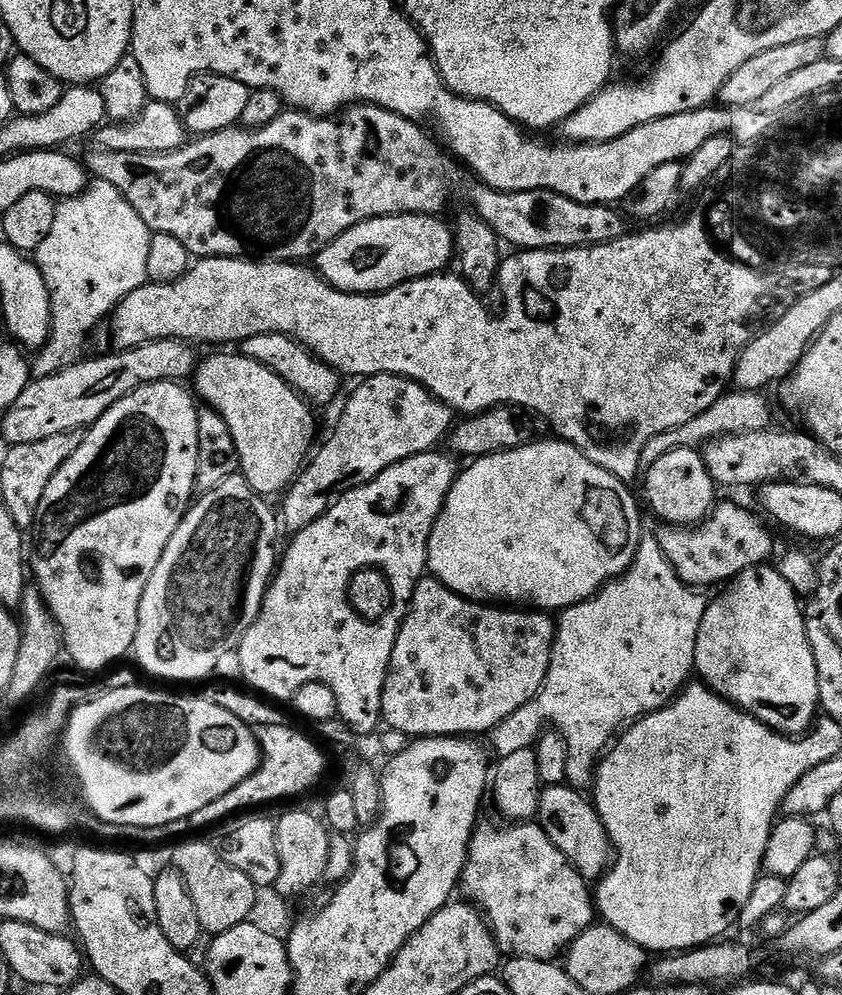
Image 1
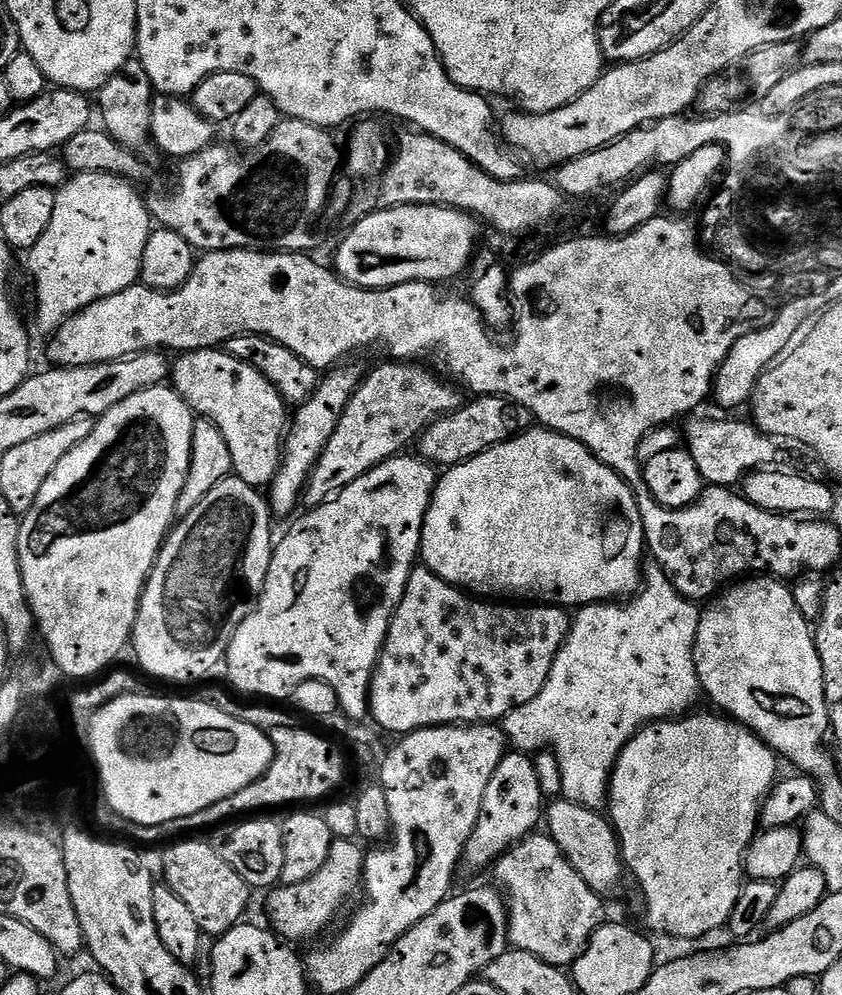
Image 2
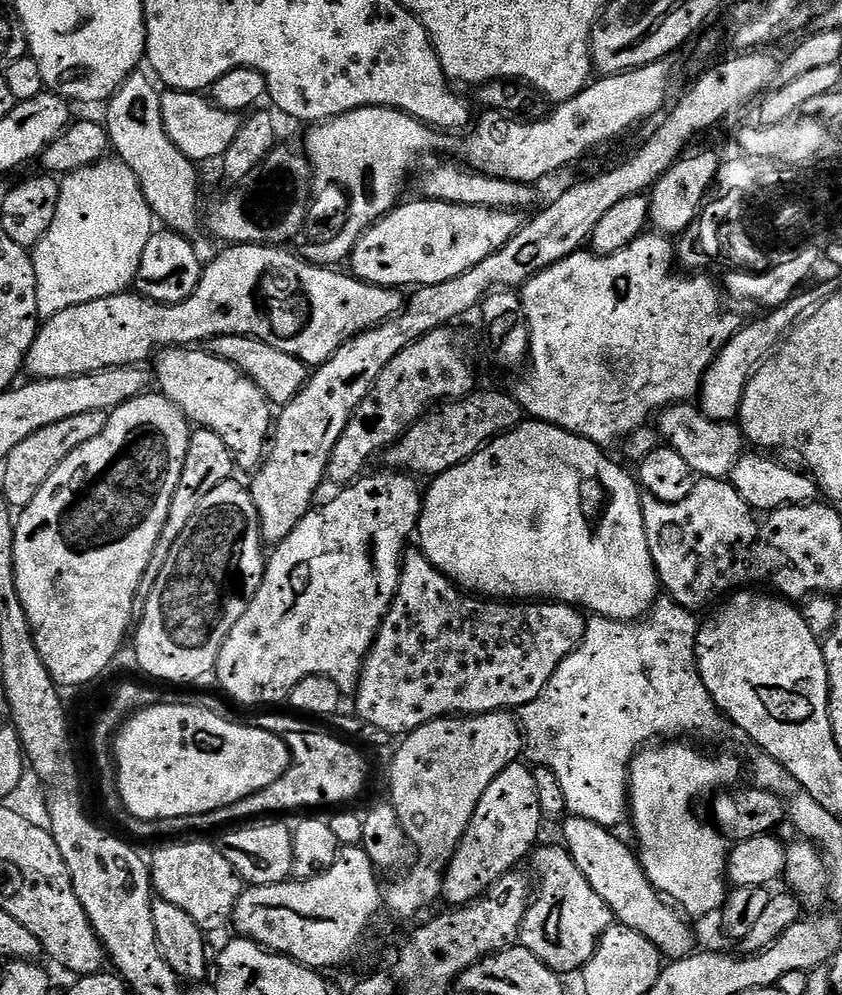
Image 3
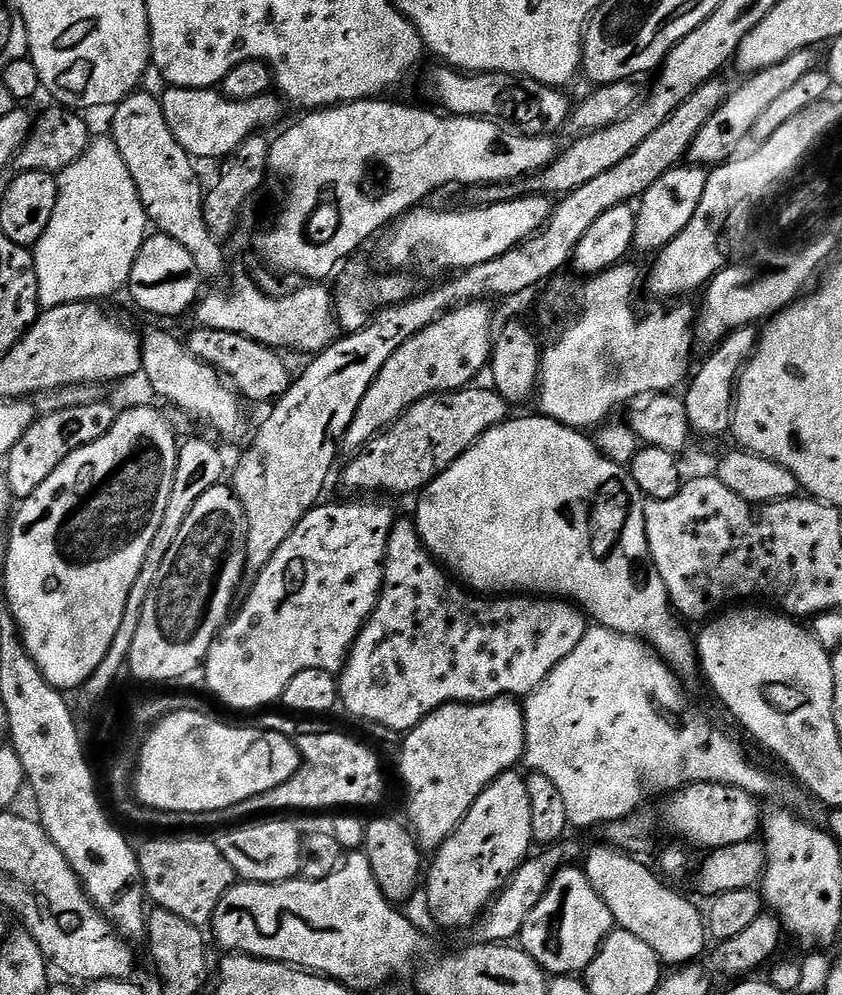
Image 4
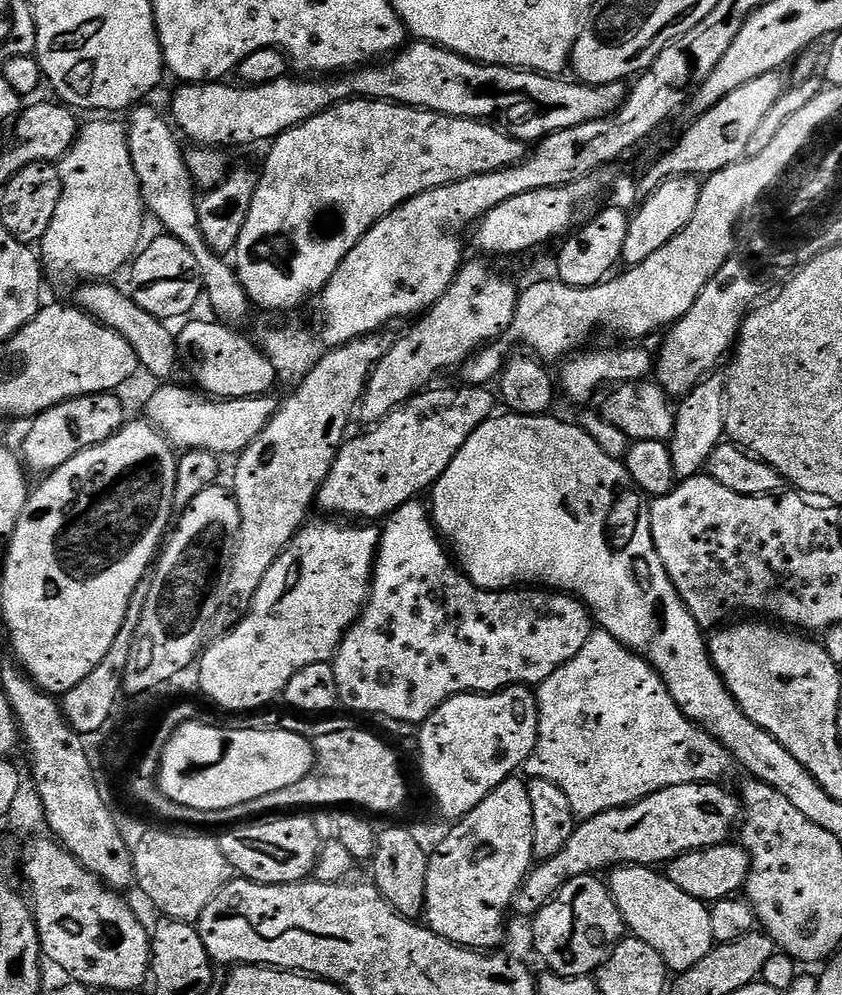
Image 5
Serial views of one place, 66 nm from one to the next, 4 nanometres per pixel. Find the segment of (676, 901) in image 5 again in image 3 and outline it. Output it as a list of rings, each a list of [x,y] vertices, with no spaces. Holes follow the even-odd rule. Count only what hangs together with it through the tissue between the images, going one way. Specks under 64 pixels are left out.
[[[568,816],[563,821],[562,827],[564,827],[562,844],[567,848],[574,866],[582,870],[582,878],[586,878],[590,886],[594,886],[598,898],[602,898],[602,902],[610,906],[613,917],[619,923],[630,926],[630,930],[638,930],[638,934],[650,938],[650,942],[654,942],[654,946],[660,951],[661,957],[669,961],[692,955],[697,944],[696,936],[692,933],[691,926],[687,924],[689,921],[656,891],[650,878],[646,878],[639,855],[629,845],[628,849],[616,837],[615,831],[577,816]]]

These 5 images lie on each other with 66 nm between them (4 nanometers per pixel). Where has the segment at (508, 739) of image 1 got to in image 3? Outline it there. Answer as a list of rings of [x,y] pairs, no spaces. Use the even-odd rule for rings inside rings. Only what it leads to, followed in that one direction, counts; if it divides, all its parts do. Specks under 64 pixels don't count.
[[[671,598],[657,599],[652,605],[646,618],[639,622],[625,622],[622,620],[608,620],[604,616],[592,616],[588,620],[588,625],[584,631],[584,637],[578,647],[570,653],[554,670],[554,678],[524,708],[519,709],[518,723],[524,737],[523,755],[527,757],[533,765],[552,770],[554,778],[558,778],[558,786],[562,786],[562,794],[566,798],[568,816],[586,818],[598,826],[609,830],[619,829],[619,824],[629,819],[630,809],[628,806],[628,765],[636,757],[637,752],[653,742],[663,741],[665,738],[691,738],[696,740],[741,740],[745,739],[744,731],[737,728],[727,716],[721,712],[720,707],[714,702],[710,690],[706,690],[706,682],[702,682],[700,672],[696,668],[696,633],[698,631],[698,620],[695,620],[693,613],[689,609],[680,607]]]

